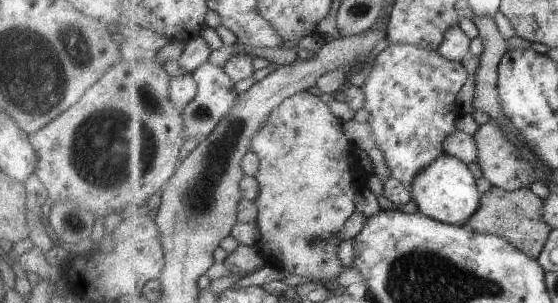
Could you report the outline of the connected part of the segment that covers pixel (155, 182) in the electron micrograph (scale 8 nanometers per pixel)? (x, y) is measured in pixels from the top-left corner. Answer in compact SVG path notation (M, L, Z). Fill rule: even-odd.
M152 56L121 59L109 67L105 75L77 99L77 103L59 113L39 131L27 135L37 158L34 173L45 187L49 205L69 199L105 225L124 211L143 211L155 206L166 183L182 164L179 155L185 145L183 108L177 107L169 95L171 79L163 62L157 63Z

